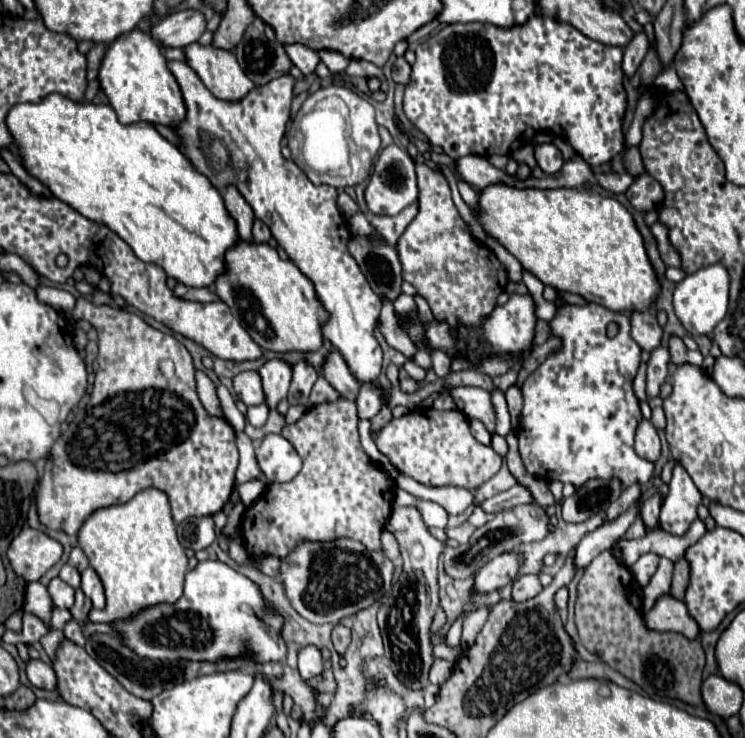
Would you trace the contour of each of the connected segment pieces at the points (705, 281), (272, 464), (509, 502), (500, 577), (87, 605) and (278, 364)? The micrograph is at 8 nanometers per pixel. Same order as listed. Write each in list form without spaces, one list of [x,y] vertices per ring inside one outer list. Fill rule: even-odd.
[[[722,264],[706,266],[694,274],[688,274],[682,282],[676,284],[672,304],[678,320],[690,336],[710,336],[714,326],[724,318],[728,310],[728,272]]]
[[[268,434],[256,450],[256,460],[268,482],[288,482],[302,468],[296,448],[282,434]]]
[[[514,484],[510,490],[506,492],[500,492],[488,500],[484,500],[480,504],[480,508],[486,512],[486,514],[496,514],[496,512],[502,512],[502,510],[508,510],[508,508],[514,508],[518,504],[528,504],[532,502],[532,494],[520,486],[520,484]]]
[[[508,552],[508,554],[498,554],[496,558],[488,560],[478,572],[476,572],[476,590],[492,592],[498,590],[506,584],[512,584],[520,568],[520,554],[518,552]]]
[[[78,588],[76,590],[76,600],[74,600],[74,606],[70,608],[70,612],[72,612],[72,616],[74,616],[74,620],[76,622],[86,622],[88,618],[86,618],[86,614],[88,614],[88,610],[92,608],[92,602],[84,596],[84,592]]]
[[[272,358],[272,360],[264,362],[258,372],[262,376],[266,404],[270,408],[276,408],[276,404],[282,398],[286,398],[286,394],[288,394],[288,386],[290,386],[290,378],[292,378],[292,364],[284,362],[280,358]]]

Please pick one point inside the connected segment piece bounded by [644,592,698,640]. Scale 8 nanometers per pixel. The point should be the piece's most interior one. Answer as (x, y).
(668, 613)

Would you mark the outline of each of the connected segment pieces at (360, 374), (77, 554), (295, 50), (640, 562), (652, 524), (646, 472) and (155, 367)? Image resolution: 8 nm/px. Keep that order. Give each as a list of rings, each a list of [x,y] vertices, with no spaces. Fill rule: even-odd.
[[[168,62],[168,68],[178,80],[178,86],[182,90],[182,98],[186,104],[184,120],[180,120],[174,126],[174,132],[180,138],[178,148],[192,162],[192,166],[210,180],[210,184],[218,192],[222,192],[226,186],[232,186],[232,184],[238,188],[244,200],[252,206],[254,216],[270,228],[278,246],[284,248],[284,252],[300,268],[300,272],[312,280],[316,298],[320,298],[324,310],[328,312],[328,322],[324,322],[322,326],[324,338],[338,348],[338,352],[342,354],[344,362],[348,364],[348,368],[352,370],[358,382],[376,386],[378,384],[376,380],[382,370],[382,348],[378,340],[374,338],[374,328],[378,324],[382,302],[374,294],[374,290],[368,286],[368,280],[364,272],[360,270],[360,266],[356,264],[356,260],[348,254],[350,230],[348,230],[348,222],[342,218],[336,206],[338,190],[326,184],[320,184],[320,186],[312,184],[308,176],[292,160],[286,160],[280,152],[280,140],[284,136],[286,122],[290,118],[290,104],[294,96],[292,90],[296,82],[294,76],[284,74],[264,86],[256,86],[242,100],[224,102],[224,100],[218,100],[202,84],[198,74],[186,62]]]
[[[76,546],[72,552],[70,552],[70,558],[68,558],[68,562],[70,562],[70,564],[74,562],[72,566],[74,566],[74,568],[78,568],[80,572],[82,572],[84,568],[88,568],[88,558],[86,558],[86,554],[82,552],[82,548],[78,548],[78,546]]]
[[[292,44],[292,46],[284,46],[288,58],[302,70],[304,76],[312,76],[316,64],[320,62],[316,50],[308,50],[308,46],[300,46],[300,44]]]
[[[646,553],[637,560],[634,566],[630,566],[630,570],[632,570],[634,578],[638,580],[638,584],[640,584],[642,588],[650,582],[652,574],[656,572],[659,559],[659,556],[656,554]]]
[[[654,494],[654,496],[650,496],[650,498],[642,504],[642,508],[640,508],[640,516],[642,516],[642,520],[644,520],[644,524],[646,524],[648,530],[654,530],[654,528],[658,526],[660,504],[662,504],[662,498],[660,498],[658,494]]]
[[[562,304],[556,318],[550,322],[552,326],[552,332],[556,336],[560,336],[564,340],[564,346],[560,352],[548,356],[548,360],[544,360],[530,376],[528,380],[524,382],[522,386],[522,396],[524,396],[524,410],[522,410],[522,420],[520,420],[520,430],[518,430],[518,442],[520,442],[520,456],[522,456],[522,462],[526,466],[526,470],[536,476],[536,478],[542,478],[542,480],[560,480],[560,482],[570,482],[574,484],[576,488],[580,488],[584,482],[592,480],[592,478],[618,478],[620,484],[624,488],[628,488],[630,484],[634,482],[640,482],[640,484],[646,484],[650,482],[650,478],[654,476],[654,462],[648,462],[644,458],[640,458],[634,450],[634,432],[636,432],[636,426],[638,422],[642,420],[642,414],[640,414],[640,408],[638,408],[638,400],[634,396],[634,390],[632,390],[632,380],[636,376],[636,370],[640,366],[640,346],[632,340],[630,336],[630,320],[628,316],[624,314],[618,314],[618,312],[612,312],[600,304],[586,304],[586,306],[572,306],[572,304]],[[610,322],[616,322],[618,324],[618,334],[614,338],[608,338],[606,336],[606,326]]]
[[[78,298],[76,300],[76,308],[72,310],[72,316],[84,316],[96,330],[98,330],[98,370],[94,374],[94,388],[90,394],[90,400],[86,404],[86,416],[80,424],[76,424],[76,428],[68,428],[68,432],[64,430],[60,434],[60,438],[52,444],[52,450],[46,458],[46,472],[40,478],[38,490],[36,490],[36,510],[38,510],[38,518],[40,522],[50,528],[50,530],[64,530],[66,534],[76,534],[80,530],[80,526],[84,524],[84,520],[98,508],[104,506],[112,506],[112,504],[122,504],[128,502],[134,494],[138,494],[140,490],[146,488],[158,488],[162,492],[168,494],[170,498],[170,506],[172,506],[172,516],[174,522],[180,524],[184,518],[190,516],[212,516],[216,512],[222,510],[222,506],[228,502],[232,488],[234,488],[234,472],[238,466],[238,450],[236,450],[236,442],[234,442],[234,430],[232,426],[224,420],[224,418],[212,418],[198,394],[196,394],[196,382],[194,382],[194,364],[192,358],[188,354],[188,350],[170,334],[164,334],[152,326],[148,326],[138,314],[126,312],[126,310],[116,310],[110,306],[94,306],[90,300],[86,298]]]

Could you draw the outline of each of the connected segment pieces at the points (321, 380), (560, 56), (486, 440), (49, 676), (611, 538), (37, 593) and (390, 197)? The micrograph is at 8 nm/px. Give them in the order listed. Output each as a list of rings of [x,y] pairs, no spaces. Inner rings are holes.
[[[318,376],[314,388],[312,388],[312,394],[310,394],[310,404],[316,406],[316,404],[322,404],[322,402],[334,402],[338,400],[338,392],[326,382],[324,376]]]
[[[536,14],[524,26],[512,26],[508,30],[484,22],[448,24],[416,48],[416,62],[412,64],[410,82],[404,90],[404,114],[432,146],[442,148],[454,160],[466,154],[512,154],[530,144],[536,132],[544,132],[566,138],[590,166],[598,166],[610,162],[624,148],[622,116],[626,94],[622,76],[620,46],[604,46],[580,34],[574,26],[550,16]]]
[[[471,420],[470,424],[476,440],[478,440],[480,443],[484,445],[490,445],[491,434],[486,430],[483,423],[479,420]]]
[[[28,660],[28,664],[26,664],[28,680],[30,680],[36,688],[44,688],[44,690],[56,688],[56,674],[54,674],[52,666],[44,664],[42,660]]]
[[[632,504],[628,512],[624,512],[622,516],[618,516],[610,524],[602,524],[594,532],[588,532],[574,550],[576,570],[586,568],[592,562],[592,558],[596,558],[600,552],[612,548],[614,542],[626,534],[626,530],[636,520],[636,516],[638,516],[638,506]]]
[[[28,582],[26,584],[26,596],[24,596],[24,612],[38,616],[44,624],[50,624],[52,616],[52,598],[40,582]]]
[[[398,144],[386,146],[374,162],[374,172],[372,172],[370,182],[366,186],[366,192],[364,192],[368,210],[374,214],[394,216],[400,210],[404,210],[406,206],[410,206],[412,202],[416,202],[418,186],[416,186],[416,170],[414,168],[416,168],[416,164],[404,148],[400,148]]]

